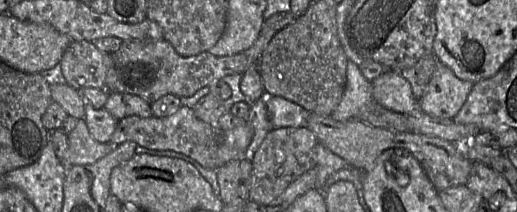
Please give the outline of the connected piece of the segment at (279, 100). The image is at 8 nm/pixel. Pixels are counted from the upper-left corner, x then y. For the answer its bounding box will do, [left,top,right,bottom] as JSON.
[265,96,310,129]

